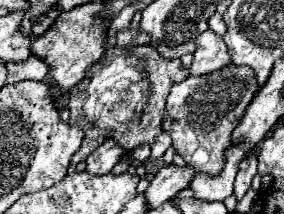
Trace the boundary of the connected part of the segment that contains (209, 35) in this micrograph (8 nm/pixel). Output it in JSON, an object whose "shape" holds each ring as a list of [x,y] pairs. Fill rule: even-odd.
{"shape":[[[206,30],[196,38],[194,62],[190,66],[190,74],[210,74],[226,68],[230,64],[230,54],[220,36],[212,30]]]}

